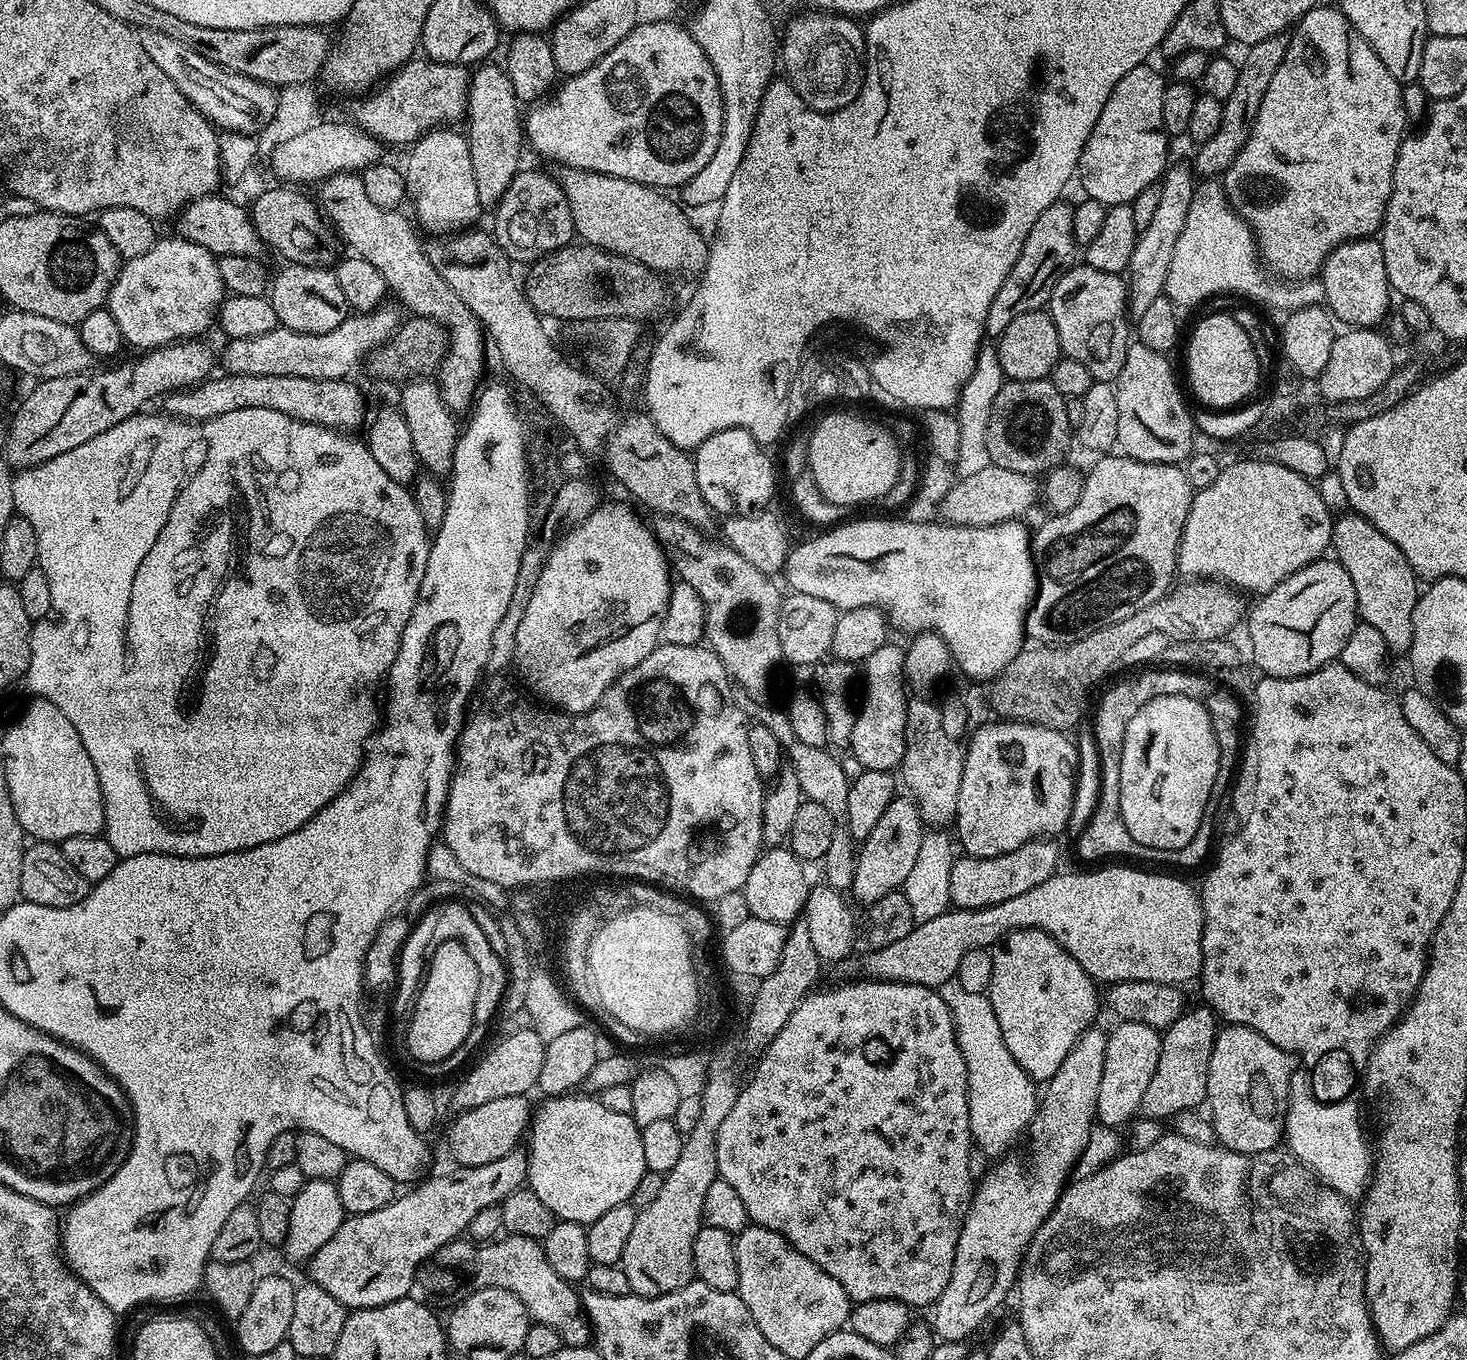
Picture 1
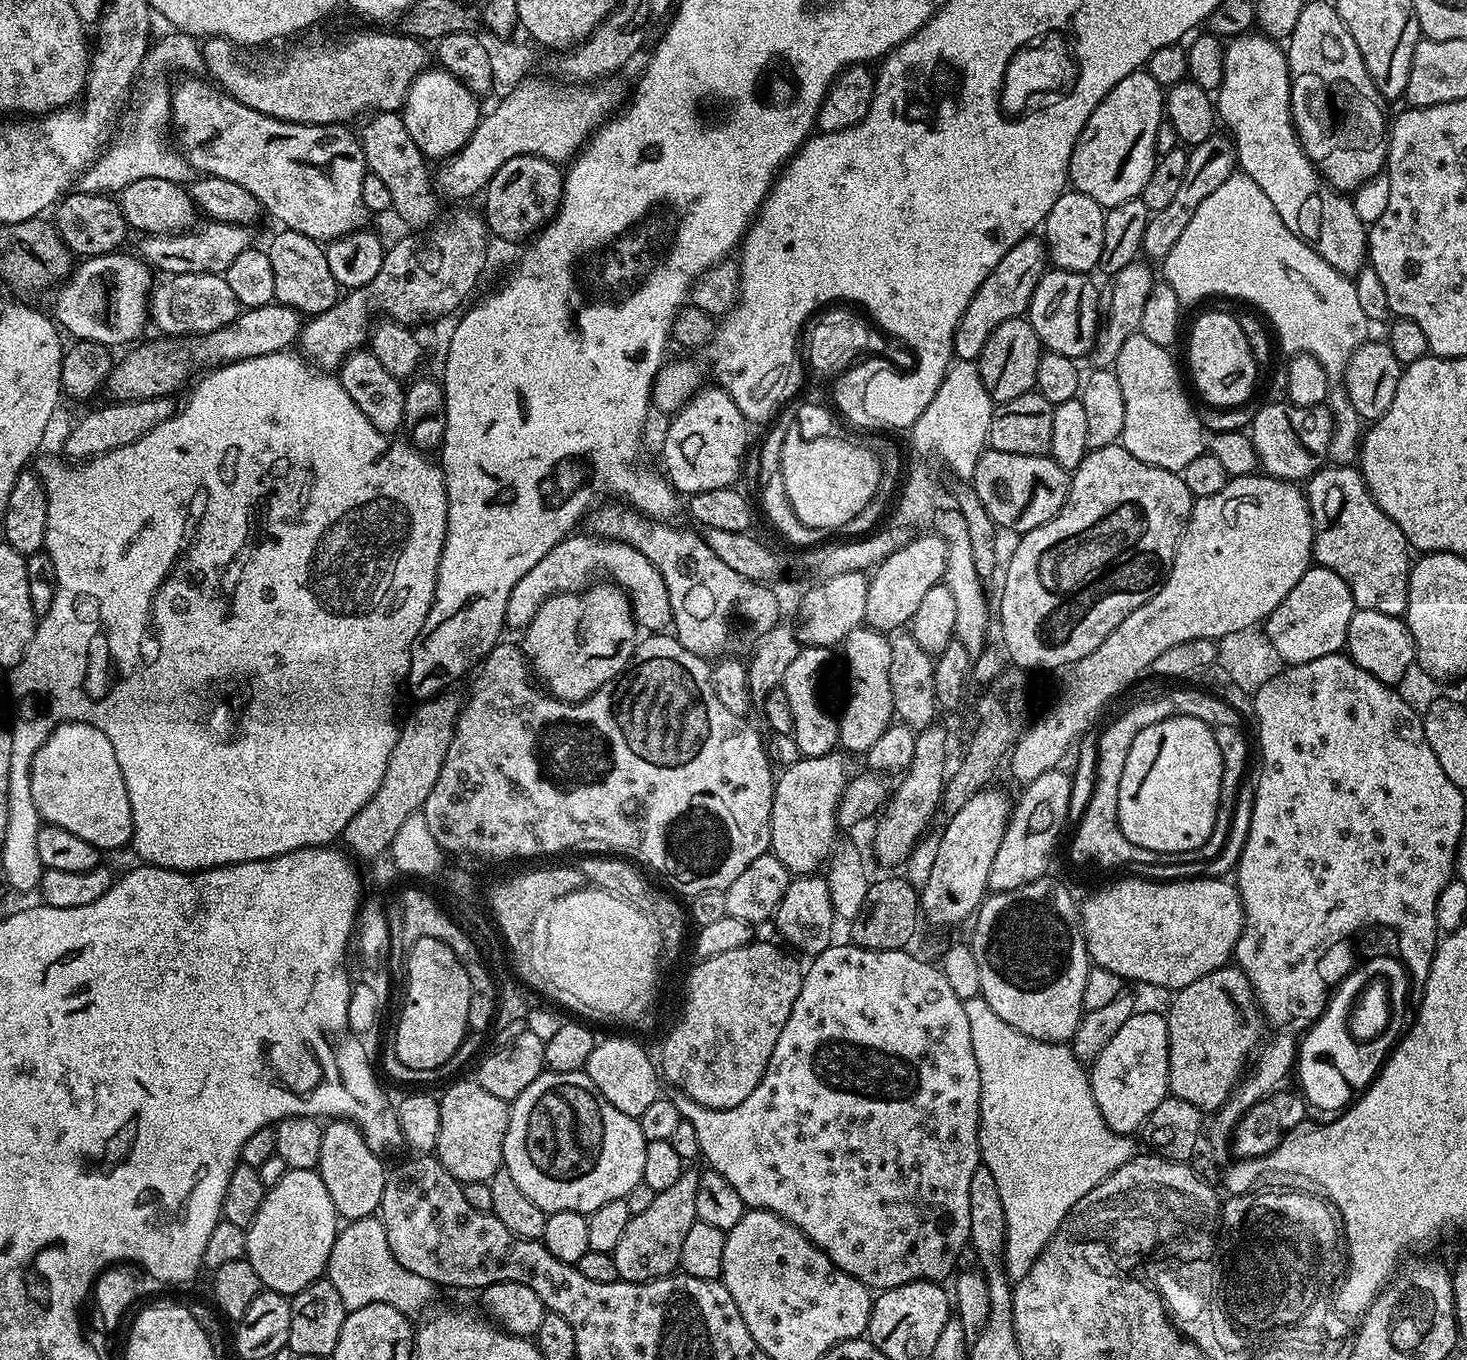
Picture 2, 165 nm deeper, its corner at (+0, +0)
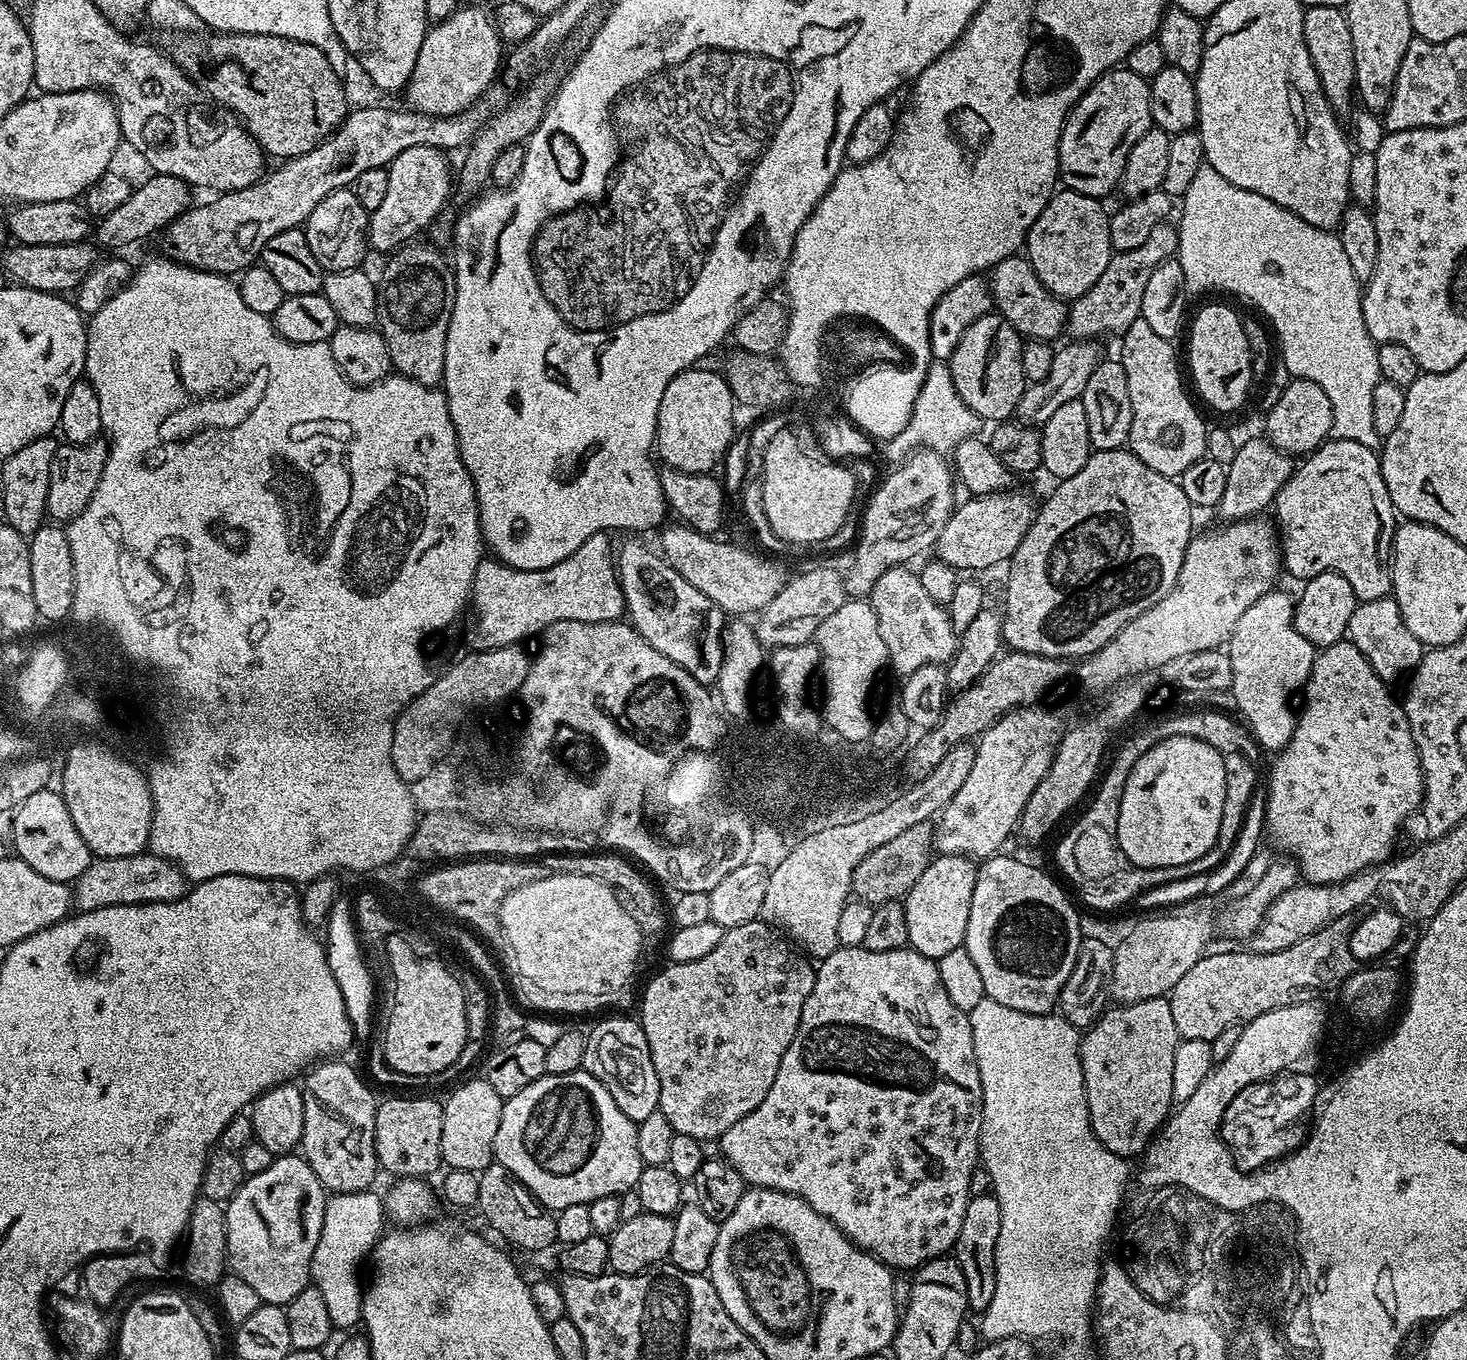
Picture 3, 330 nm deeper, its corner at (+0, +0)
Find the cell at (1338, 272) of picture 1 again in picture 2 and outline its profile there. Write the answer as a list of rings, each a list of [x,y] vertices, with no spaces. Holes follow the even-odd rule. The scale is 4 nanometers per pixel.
[[[1241,34],[1227,41],[1224,49],[1224,73],[1222,82],[1214,96],[1216,114],[1221,125],[1229,128],[1230,139],[1236,150],[1236,163],[1243,175],[1258,182],[1262,194],[1270,198],[1278,218],[1316,251],[1334,270],[1352,278],[1368,259],[1368,228],[1366,220],[1356,213],[1345,193],[1336,191],[1316,168],[1304,152],[1304,145],[1292,123],[1292,80],[1288,76],[1288,58],[1285,49],[1271,36],[1263,34]]]

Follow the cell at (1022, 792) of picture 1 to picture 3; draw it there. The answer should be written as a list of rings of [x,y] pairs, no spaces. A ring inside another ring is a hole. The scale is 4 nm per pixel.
[[[943,854],[933,858],[926,870],[922,870],[922,878],[914,882],[914,886],[902,900],[906,910],[908,943],[913,952],[937,961],[942,958],[942,954],[950,954],[950,950],[963,945],[977,871],[975,859]]]

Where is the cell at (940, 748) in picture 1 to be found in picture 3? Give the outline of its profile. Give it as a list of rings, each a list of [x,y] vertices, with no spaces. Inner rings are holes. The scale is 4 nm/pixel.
[[[897,566],[887,568],[874,582],[870,593],[870,603],[874,614],[878,614],[878,631],[882,633],[882,642],[886,642],[888,664],[900,678],[914,674],[914,670],[922,670],[927,664],[947,665],[958,647],[958,633],[948,617],[948,609],[943,604],[934,602],[930,594],[926,594],[919,575],[911,572],[911,567]]]

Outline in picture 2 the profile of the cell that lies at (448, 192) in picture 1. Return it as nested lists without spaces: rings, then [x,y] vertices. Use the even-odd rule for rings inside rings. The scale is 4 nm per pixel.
[[[440,66],[432,67],[416,76],[404,99],[402,115],[406,130],[410,138],[414,138],[418,150],[429,161],[444,162],[462,150],[470,134],[474,134],[480,125],[481,101],[458,77],[452,76]]]

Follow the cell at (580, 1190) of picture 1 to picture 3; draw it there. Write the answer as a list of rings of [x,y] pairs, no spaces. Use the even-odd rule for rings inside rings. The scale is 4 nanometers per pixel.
[[[581,1070],[561,1076],[545,1074],[530,1082],[526,1090],[518,1090],[518,1094],[505,1099],[502,1122],[498,1122],[498,1134],[494,1138],[494,1160],[506,1166],[518,1182],[529,1188],[537,1202],[549,1210],[589,1205],[598,1198],[620,1196],[635,1189],[640,1172],[646,1167],[638,1152],[636,1126],[637,1121],[626,1118],[626,1114],[618,1110],[618,1102],[610,1098],[610,1090],[589,1072]]]

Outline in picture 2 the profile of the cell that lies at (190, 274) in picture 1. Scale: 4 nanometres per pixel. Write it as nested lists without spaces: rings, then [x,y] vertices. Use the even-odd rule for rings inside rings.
[[[117,250],[106,256],[81,259],[67,281],[55,289],[51,315],[67,335],[68,332],[72,335],[73,341],[131,345],[143,330],[148,316],[148,297],[154,287],[154,272],[139,255],[123,256],[122,253]]]

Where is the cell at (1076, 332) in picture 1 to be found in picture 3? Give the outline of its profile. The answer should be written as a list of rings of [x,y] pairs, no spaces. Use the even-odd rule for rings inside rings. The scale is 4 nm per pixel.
[[[1023,255],[1007,256],[990,272],[990,291],[995,311],[1014,326],[1021,337],[1028,340],[1055,341],[1059,332],[1065,331],[1068,323],[1068,308],[1065,301],[1056,296],[1034,274],[1032,265]]]

